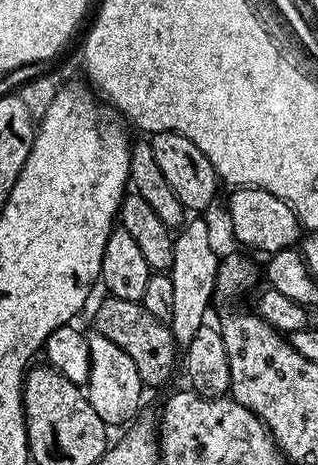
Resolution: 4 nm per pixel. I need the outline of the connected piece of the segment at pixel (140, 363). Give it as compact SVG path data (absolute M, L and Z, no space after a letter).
M113 297L106 300L94 311L94 328L97 334L108 337L115 345L120 345L128 357L136 364L136 373L140 373L147 388L162 387L174 375L174 366L180 363L180 348L170 332L169 323L161 323L148 309L136 301L120 301Z

